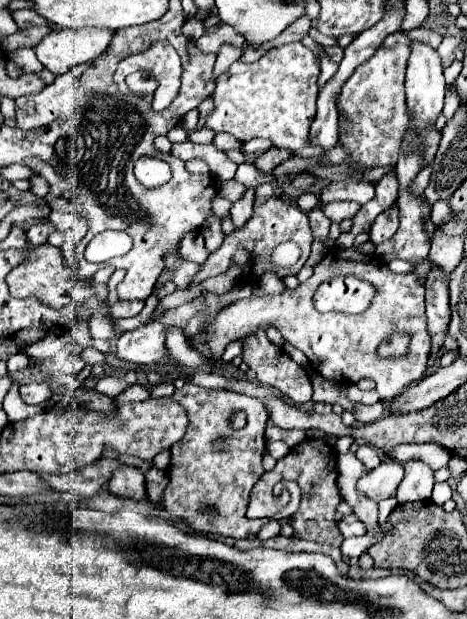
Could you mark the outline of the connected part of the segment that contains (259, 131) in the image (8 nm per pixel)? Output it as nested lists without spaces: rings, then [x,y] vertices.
[[[291,42],[277,48],[271,48],[253,64],[241,60],[233,62],[225,74],[215,80],[213,112],[207,116],[205,124],[213,132],[229,132],[239,142],[253,138],[269,138],[273,146],[289,150],[299,158],[315,158],[321,168],[333,166],[325,162],[323,148],[311,144],[309,128],[315,118],[315,100],[317,100],[317,76],[319,64],[309,48],[303,42]]]

